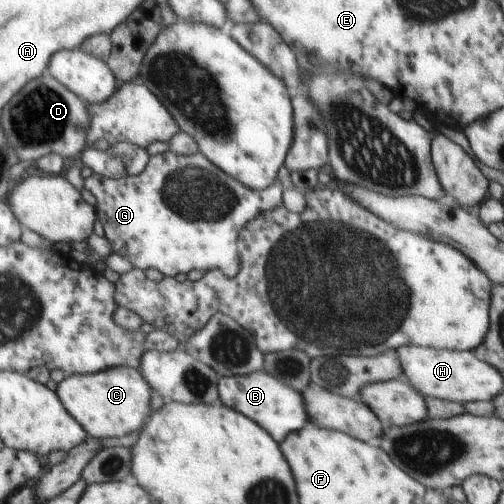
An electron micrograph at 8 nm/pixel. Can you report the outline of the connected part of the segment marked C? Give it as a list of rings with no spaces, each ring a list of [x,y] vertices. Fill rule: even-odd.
[[[121,366],[64,377],[55,386],[54,394],[63,409],[81,426],[88,437],[104,439],[123,437],[137,431],[143,422],[143,416],[149,412],[151,390],[141,372]]]

